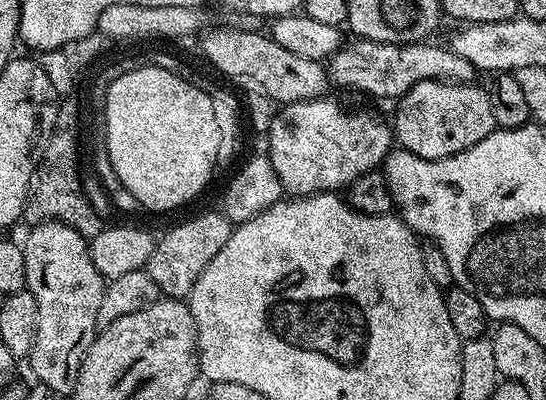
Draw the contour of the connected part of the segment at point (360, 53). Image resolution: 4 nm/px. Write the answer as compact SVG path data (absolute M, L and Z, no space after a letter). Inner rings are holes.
M367 38L347 41L328 60L328 78L338 86L347 86L350 90L359 90L362 94L371 94L374 98L391 98L397 100L408 92L417 82L426 80L440 80L441 82L474 82L476 71L464 56L456 56L447 45L429 46L429 41L409 42L406 46L400 44L384 44L373 42Z

